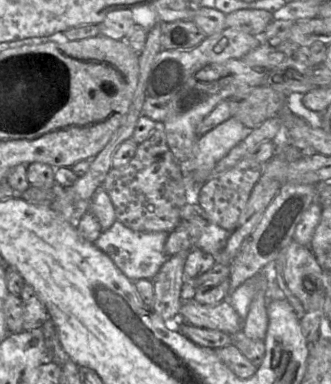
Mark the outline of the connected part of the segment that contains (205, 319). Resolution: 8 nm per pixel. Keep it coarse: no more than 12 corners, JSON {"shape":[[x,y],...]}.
{"shape":[[227,300],[182,301],[179,321],[229,335],[244,323]]}

